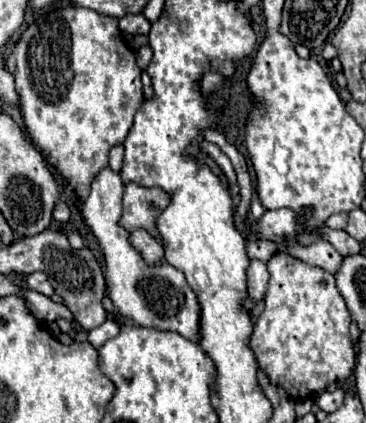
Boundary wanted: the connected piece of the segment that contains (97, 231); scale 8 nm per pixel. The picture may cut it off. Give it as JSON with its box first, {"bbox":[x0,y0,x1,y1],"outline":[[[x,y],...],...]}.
{"bbox":[82,166,202,342],"outline":[[[106,166],[94,176],[90,194],[82,208],[84,220],[88,228],[94,232],[94,236],[98,238],[98,244],[104,252],[110,300],[114,302],[116,310],[124,318],[136,322],[138,326],[156,328],[156,330],[172,330],[192,342],[200,342],[202,308],[200,308],[200,300],[196,292],[188,286],[180,270],[172,268],[168,262],[162,262],[158,266],[148,266],[142,260],[142,256],[130,246],[128,232],[118,226],[118,220],[122,214],[122,194],[124,194],[122,174]]]}

